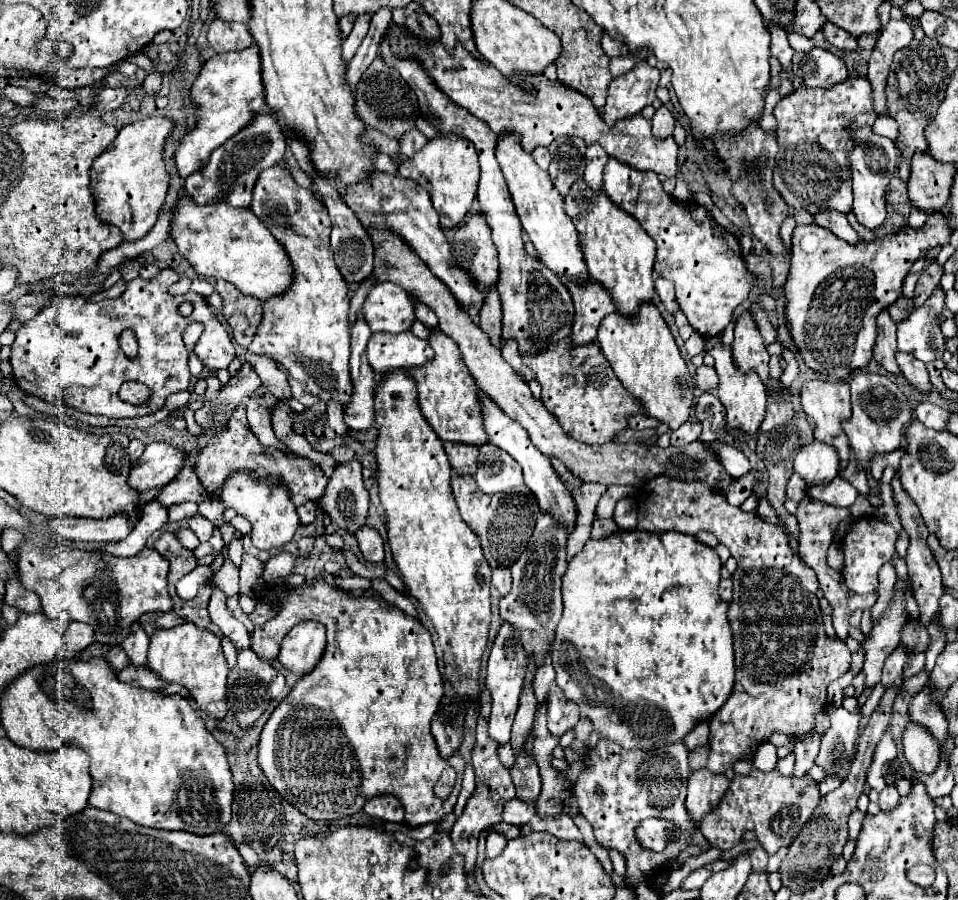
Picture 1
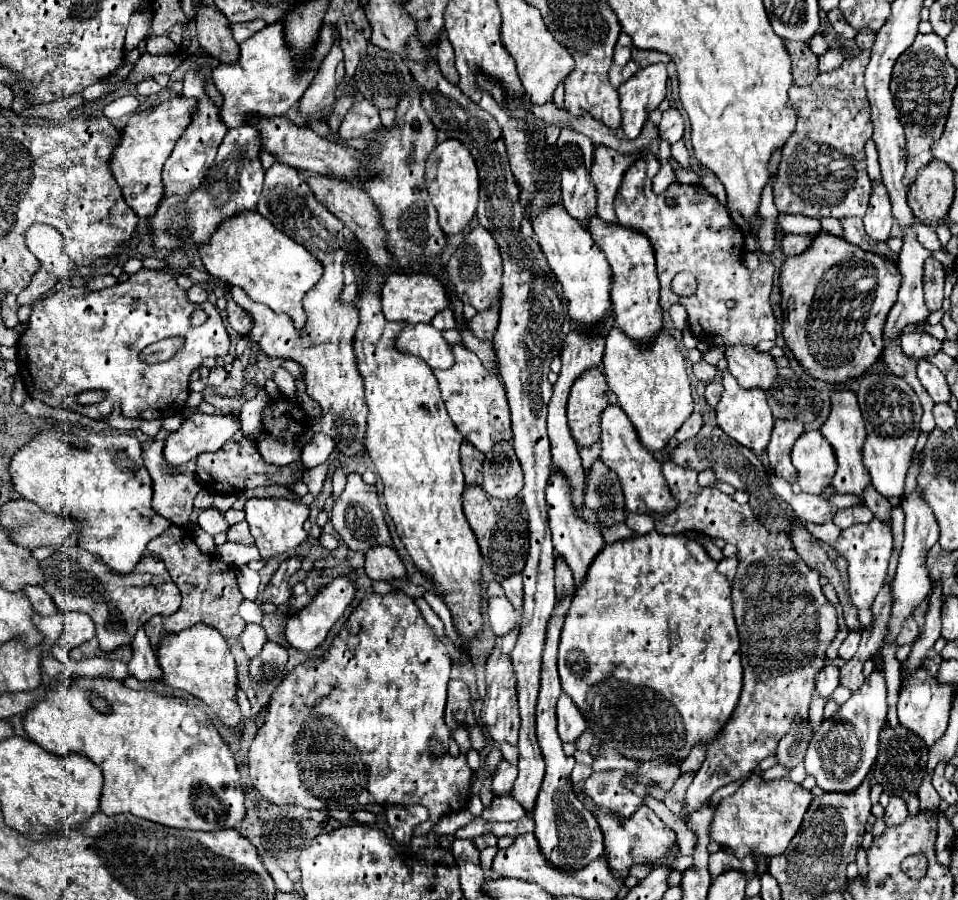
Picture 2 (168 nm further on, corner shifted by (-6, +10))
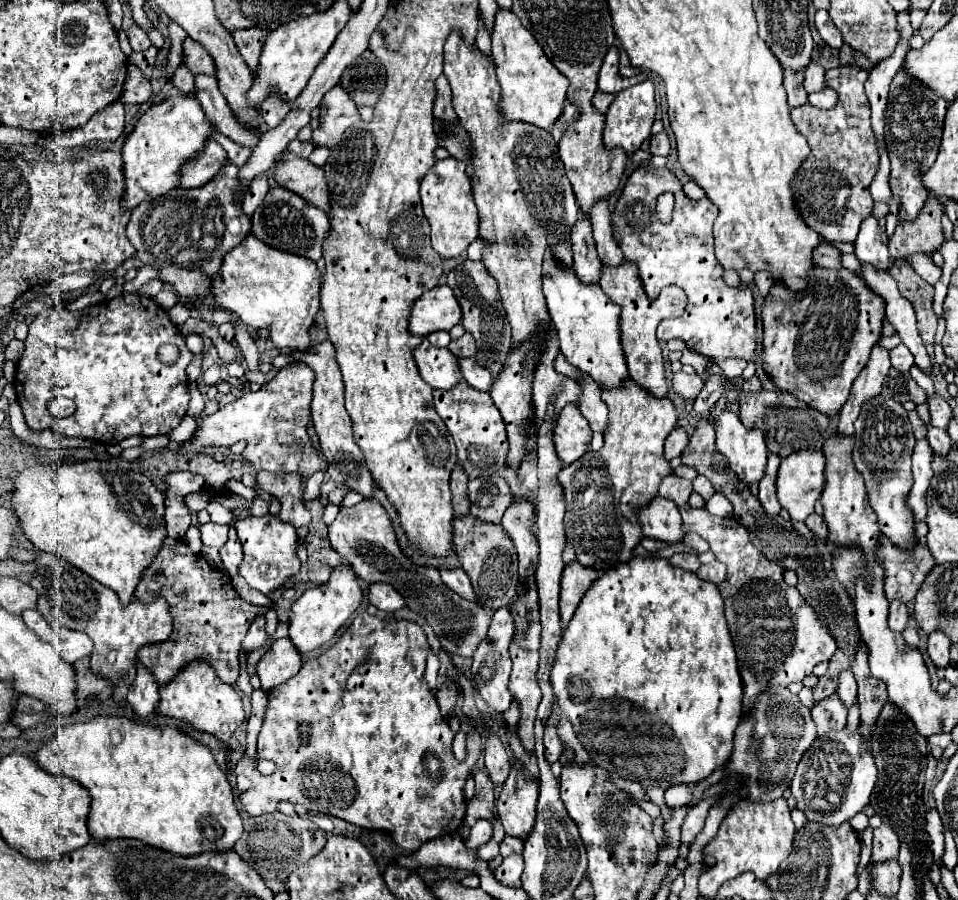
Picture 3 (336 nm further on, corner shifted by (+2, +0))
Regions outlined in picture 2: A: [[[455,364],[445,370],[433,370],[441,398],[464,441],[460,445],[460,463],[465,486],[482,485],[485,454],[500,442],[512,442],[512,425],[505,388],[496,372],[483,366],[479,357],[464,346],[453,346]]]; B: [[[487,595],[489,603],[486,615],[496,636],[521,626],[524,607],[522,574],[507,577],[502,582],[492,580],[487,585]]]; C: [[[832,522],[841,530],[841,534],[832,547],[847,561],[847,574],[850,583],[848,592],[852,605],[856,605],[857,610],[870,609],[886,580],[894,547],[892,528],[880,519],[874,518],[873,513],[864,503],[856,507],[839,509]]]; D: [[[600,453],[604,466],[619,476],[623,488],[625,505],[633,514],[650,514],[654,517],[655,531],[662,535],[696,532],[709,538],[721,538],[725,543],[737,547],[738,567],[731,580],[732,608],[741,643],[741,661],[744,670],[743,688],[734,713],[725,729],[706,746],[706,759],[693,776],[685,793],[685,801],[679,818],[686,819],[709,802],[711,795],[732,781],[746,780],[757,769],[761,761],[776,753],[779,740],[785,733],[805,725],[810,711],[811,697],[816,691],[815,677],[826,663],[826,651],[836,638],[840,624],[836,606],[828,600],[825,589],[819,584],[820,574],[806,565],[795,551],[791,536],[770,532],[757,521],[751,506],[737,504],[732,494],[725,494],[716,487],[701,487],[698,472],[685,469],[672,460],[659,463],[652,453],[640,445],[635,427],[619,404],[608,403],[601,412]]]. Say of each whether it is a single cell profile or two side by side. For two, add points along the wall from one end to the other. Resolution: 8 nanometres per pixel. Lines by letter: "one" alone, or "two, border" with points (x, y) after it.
A: two, border (464, 441), (467, 440), (484, 454)
B: two, border (501, 582), (500, 584), (506, 599), (521, 614)
C: two, border (874, 518), (865, 523), (855, 523), (841, 530)
D: two, border (662, 464), (662, 475), (676, 504), (674, 509), (668, 514), (656, 515), (654, 517)

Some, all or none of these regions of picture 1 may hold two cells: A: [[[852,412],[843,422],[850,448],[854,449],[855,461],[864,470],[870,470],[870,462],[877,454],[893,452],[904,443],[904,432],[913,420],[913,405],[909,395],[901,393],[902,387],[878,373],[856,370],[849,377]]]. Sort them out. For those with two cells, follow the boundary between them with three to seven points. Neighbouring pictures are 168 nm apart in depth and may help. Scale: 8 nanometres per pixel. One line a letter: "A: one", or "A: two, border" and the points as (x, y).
A: one

